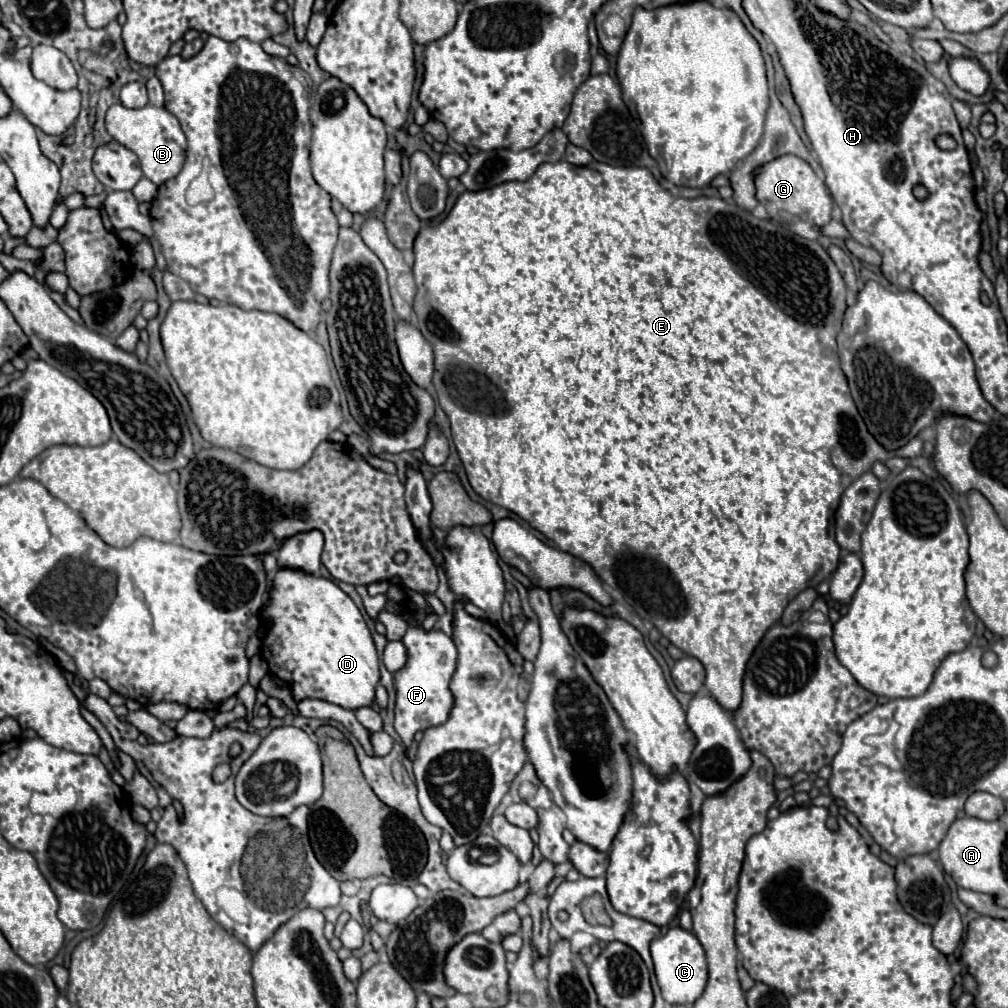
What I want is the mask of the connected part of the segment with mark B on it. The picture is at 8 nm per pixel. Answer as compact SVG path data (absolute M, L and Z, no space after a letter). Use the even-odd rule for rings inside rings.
M113 104L107 112L107 132L119 144L123 144L125 148L137 154L143 174L157 186L177 176L179 170L183 168L187 140L185 140L179 120L167 108L157 108L157 106L147 104L143 108L131 110L131 108L125 108L123 104Z

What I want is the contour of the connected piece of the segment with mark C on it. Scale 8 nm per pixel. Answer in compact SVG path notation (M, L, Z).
M669 928L665 936L653 940L651 956L663 998L669 1004L691 1006L701 996L707 984L707 962L699 940L691 932L685 932L683 928Z

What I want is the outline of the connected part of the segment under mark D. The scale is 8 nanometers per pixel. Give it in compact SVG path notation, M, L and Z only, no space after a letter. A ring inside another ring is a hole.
M279 568L275 572L271 592L265 598L261 616L269 624L261 654L267 658L269 670L287 682L295 702L315 698L349 710L357 710L373 702L375 686L379 684L379 656L359 608L339 586L335 586L335 582L307 574L299 568Z

